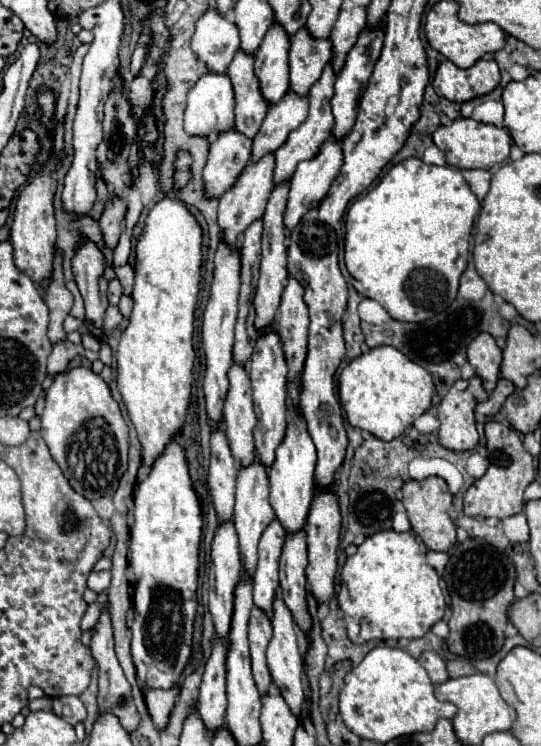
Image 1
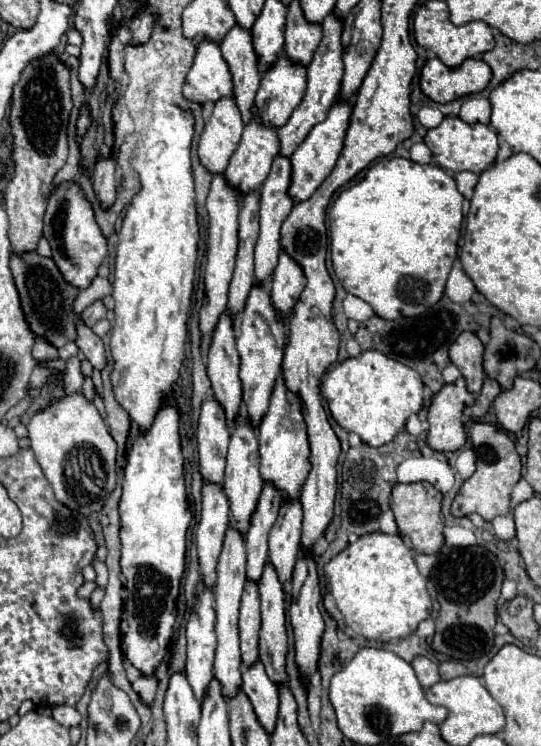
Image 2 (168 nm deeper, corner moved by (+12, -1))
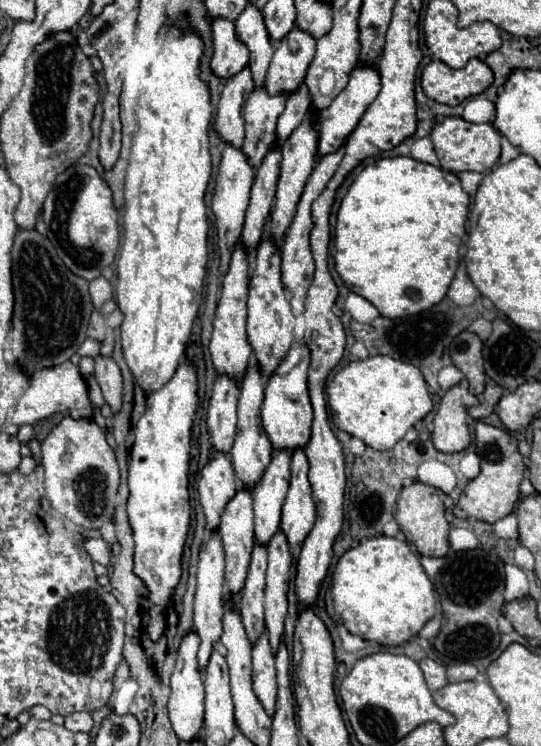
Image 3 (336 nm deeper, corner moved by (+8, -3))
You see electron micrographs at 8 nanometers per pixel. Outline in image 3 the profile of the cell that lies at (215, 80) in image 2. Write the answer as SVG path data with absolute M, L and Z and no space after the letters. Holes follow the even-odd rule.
M216 18L212 24L214 32L214 56L212 56L212 70L216 76L234 76L238 74L250 58L248 48L238 40L234 22L226 18Z

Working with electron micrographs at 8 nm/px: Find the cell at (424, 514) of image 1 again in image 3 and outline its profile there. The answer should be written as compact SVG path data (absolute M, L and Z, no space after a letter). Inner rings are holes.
M412 482L410 486L402 488L398 498L398 512L394 516L400 530L416 546L422 556L446 556L448 554L448 530L450 524L444 518L444 492L428 486L424 482Z

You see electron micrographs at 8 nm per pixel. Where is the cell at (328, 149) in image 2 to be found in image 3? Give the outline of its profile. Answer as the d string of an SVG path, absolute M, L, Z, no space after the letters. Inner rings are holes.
M368 64L354 66L352 72L350 72L348 86L332 100L332 104L322 114L322 120L320 120L320 140L318 140L318 150L320 150L322 156L330 154L332 150L338 150L342 146L342 142L358 126L358 122L360 122L362 114L366 112L366 108L374 102L378 92L380 92L380 74L378 74L378 70L374 66L368 66Z

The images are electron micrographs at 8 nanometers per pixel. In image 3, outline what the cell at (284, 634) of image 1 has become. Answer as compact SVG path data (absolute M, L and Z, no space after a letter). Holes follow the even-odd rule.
M278 530L268 542L268 572L266 572L266 628L270 646L276 652L280 636L284 632L284 618L288 608L288 584L292 568L292 550L282 530Z

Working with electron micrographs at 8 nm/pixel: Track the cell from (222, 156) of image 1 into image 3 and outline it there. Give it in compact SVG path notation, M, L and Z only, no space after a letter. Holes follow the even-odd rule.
M246 66L236 76L228 78L224 84L224 90L220 94L218 112L214 128L220 134L222 140L232 142L232 146L242 146L244 140L244 104L248 100L248 94L254 90L250 68Z

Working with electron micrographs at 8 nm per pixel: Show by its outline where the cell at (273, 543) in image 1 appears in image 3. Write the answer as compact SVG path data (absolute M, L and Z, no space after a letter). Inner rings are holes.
M274 450L270 466L252 488L254 498L254 526L260 542L270 542L272 534L280 530L280 510L290 482L290 452Z

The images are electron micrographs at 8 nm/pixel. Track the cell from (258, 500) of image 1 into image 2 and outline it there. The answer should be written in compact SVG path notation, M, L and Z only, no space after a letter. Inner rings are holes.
M238 418L234 424L234 432L232 432L232 440L228 446L228 464L226 464L226 476L224 476L224 484L222 490L230 502L230 514L232 514L232 522L234 528L244 534L250 526L250 518L256 510L260 492L262 492L262 478L258 474L258 464L260 464L260 456L258 456L258 438L256 438L256 430L248 424L246 418Z

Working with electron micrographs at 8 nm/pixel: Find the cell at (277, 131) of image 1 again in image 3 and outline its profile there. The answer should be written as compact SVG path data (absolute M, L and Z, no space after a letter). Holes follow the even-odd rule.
M296 26L280 42L276 42L276 50L264 82L268 94L290 94L296 90L296 86L304 82L304 74L312 62L314 52L316 38Z

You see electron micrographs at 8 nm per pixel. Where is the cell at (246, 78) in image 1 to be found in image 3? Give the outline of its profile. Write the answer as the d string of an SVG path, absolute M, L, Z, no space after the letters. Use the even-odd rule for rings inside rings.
M248 4L244 8L244 12L236 18L236 32L238 32L238 38L250 50L248 66L252 70L254 84L262 86L264 78L266 78L266 70L272 60L274 44L270 42L270 36L268 36L266 24L264 24L264 16L254 4Z

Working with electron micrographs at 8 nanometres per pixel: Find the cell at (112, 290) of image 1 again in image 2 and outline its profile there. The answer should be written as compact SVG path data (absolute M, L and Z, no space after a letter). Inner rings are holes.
M96 300L92 302L84 312L82 312L82 320L88 324L88 326L94 326L98 320L102 320L106 316L106 306L102 304L102 300Z

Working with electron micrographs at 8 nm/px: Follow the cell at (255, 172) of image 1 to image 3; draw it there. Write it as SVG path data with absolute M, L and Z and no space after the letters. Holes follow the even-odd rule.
M254 88L254 92L248 96L246 108L244 108L244 120L246 120L246 138L242 144L244 154L248 154L248 162L252 166L260 166L268 150L276 142L276 120L284 112L286 94L270 96L266 88Z

